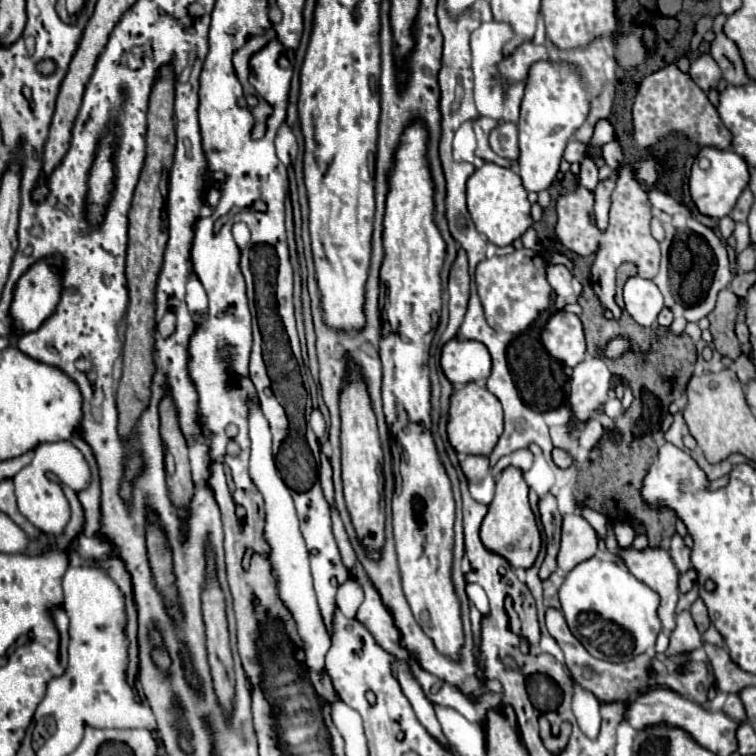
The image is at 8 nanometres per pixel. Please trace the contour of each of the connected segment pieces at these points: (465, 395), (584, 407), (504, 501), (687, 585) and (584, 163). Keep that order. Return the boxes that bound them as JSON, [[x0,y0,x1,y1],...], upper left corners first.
[[447,382,503,456],[569,356,611,422],[481,466,542,568],[679,568,697,594],[579,154,599,190]]

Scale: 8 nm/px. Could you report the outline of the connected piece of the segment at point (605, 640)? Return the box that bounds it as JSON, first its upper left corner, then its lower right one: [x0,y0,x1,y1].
[559,558,661,662]

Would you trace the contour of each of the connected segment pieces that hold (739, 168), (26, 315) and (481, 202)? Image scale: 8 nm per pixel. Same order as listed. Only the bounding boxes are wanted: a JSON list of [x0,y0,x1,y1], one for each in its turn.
[[689,148,749,220],[11,258,61,332],[467,162,533,246]]

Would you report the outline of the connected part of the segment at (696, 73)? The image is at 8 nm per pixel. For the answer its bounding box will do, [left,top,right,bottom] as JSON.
[689,54,721,92]

